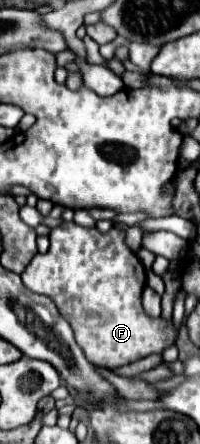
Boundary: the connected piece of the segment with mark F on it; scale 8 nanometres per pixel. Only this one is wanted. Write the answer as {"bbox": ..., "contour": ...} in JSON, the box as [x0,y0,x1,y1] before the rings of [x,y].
{"bbox":[21,223,175,367],"contour":[[[63,223],[51,231],[51,247],[45,255],[37,253],[21,273],[23,285],[39,295],[49,295],[59,313],[69,321],[77,345],[85,357],[99,367],[121,367],[151,353],[161,353],[175,341],[175,329],[163,319],[151,319],[141,307],[141,291],[145,287],[145,267],[139,257],[125,245],[125,231],[111,229],[107,235],[97,229],[85,229],[75,223]]]}

